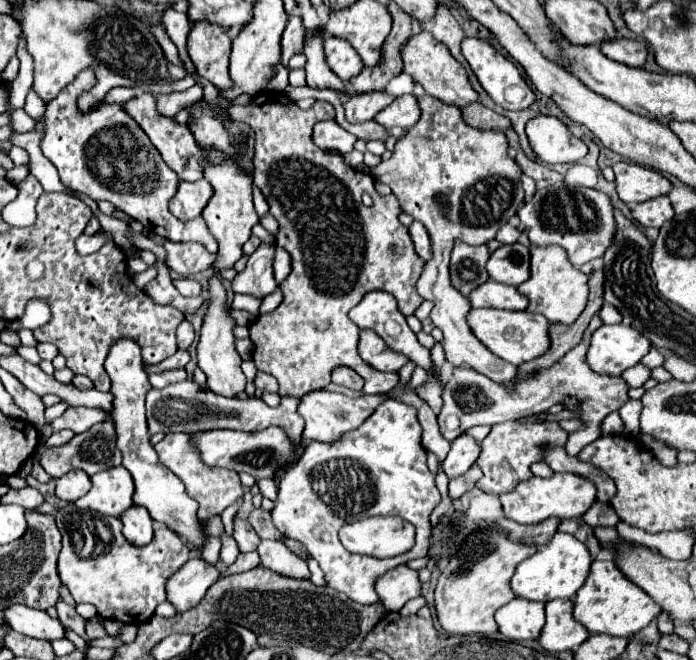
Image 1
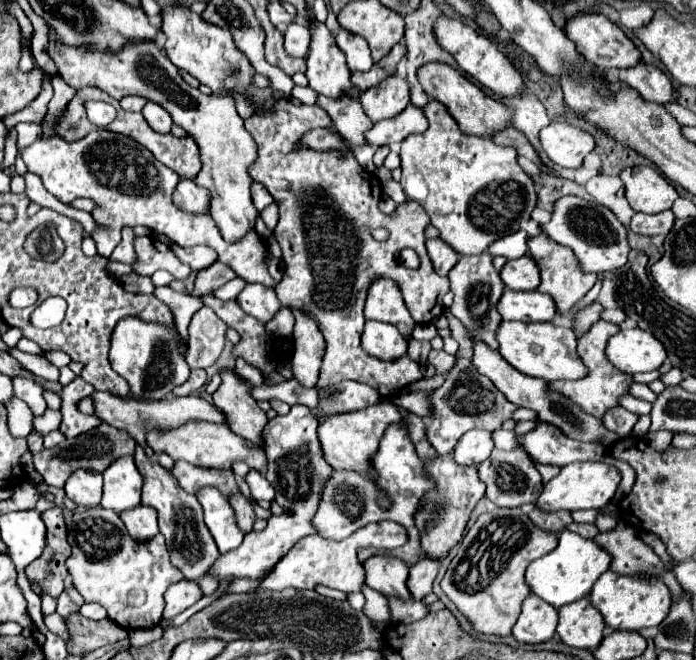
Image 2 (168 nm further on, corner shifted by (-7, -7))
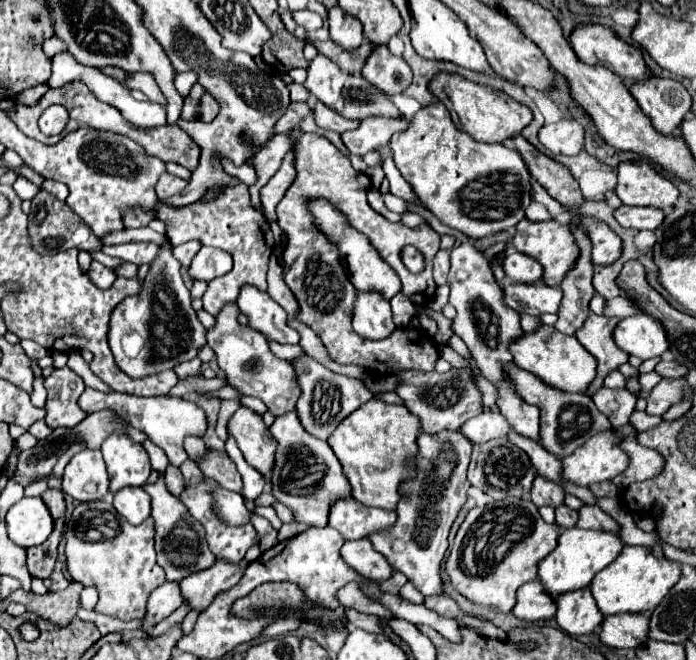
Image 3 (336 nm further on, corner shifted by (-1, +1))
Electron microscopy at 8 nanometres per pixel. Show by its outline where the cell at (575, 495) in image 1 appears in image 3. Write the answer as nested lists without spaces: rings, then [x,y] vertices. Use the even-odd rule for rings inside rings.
[[[613,430],[597,434],[587,440],[571,456],[563,458],[561,480],[577,486],[591,486],[595,482],[613,480],[629,464],[627,454],[619,448],[619,440]]]

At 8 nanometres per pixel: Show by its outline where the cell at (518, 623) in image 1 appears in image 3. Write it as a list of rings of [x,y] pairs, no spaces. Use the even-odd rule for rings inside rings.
[[[539,580],[527,582],[517,590],[517,604],[513,614],[525,622],[543,622],[555,616],[555,602]]]

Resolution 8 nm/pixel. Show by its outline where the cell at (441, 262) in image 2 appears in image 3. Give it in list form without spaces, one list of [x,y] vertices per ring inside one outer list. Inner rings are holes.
[[[439,250],[433,258],[433,278],[437,284],[445,284],[447,270],[449,270],[449,256],[451,250]]]

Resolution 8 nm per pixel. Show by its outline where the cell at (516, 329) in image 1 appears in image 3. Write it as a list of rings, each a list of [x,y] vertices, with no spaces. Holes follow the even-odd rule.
[[[539,324],[537,330],[531,334],[523,332],[519,338],[515,338],[509,344],[509,352],[513,354],[513,362],[519,368],[535,374],[549,386],[555,386],[563,392],[583,394],[587,390],[587,386],[591,384],[591,380],[595,378],[595,366],[597,366],[595,358],[579,344],[579,340],[575,336],[567,336],[559,330],[555,330],[555,326]]]

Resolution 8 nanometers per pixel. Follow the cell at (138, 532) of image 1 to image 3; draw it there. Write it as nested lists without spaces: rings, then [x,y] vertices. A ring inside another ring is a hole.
[[[129,486],[127,490],[119,490],[119,494],[115,494],[113,506],[131,524],[141,524],[143,520],[149,518],[149,512],[151,512],[149,496],[139,486]]]

